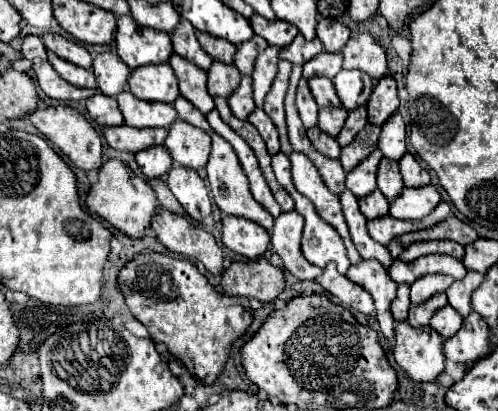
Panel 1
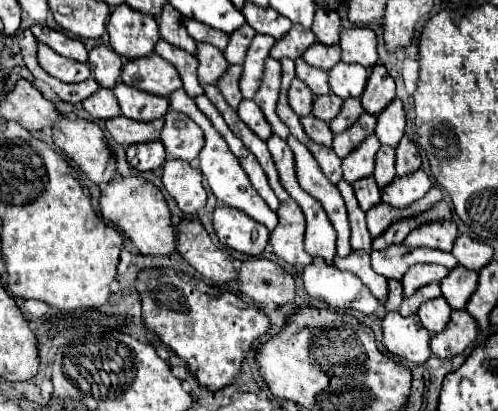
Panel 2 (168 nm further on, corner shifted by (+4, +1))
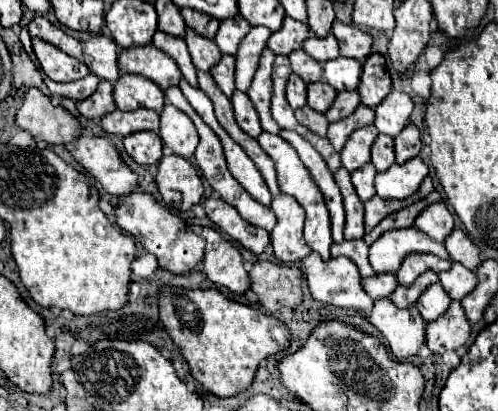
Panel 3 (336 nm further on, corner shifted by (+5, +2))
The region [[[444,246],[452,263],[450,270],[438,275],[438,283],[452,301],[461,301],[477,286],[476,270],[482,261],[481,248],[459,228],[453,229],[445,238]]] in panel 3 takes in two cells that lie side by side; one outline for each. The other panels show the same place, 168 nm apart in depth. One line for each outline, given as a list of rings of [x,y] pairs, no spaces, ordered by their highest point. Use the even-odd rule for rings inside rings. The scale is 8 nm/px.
[[[459,228],[453,229],[453,232],[445,238],[444,246],[450,259],[463,264],[468,270],[476,271],[481,264],[481,248],[470,239],[468,233]]]
[[[452,261],[450,270],[438,275],[438,283],[452,301],[461,301],[477,286],[478,278],[476,271],[468,270],[463,264]]]

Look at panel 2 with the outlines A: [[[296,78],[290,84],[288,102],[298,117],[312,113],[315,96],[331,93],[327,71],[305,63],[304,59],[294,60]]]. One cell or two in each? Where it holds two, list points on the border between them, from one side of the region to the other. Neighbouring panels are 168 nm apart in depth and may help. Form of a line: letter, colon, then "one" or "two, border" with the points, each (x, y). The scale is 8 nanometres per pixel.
A: two, border (296, 78), (299, 78), (311, 90), (314, 96)

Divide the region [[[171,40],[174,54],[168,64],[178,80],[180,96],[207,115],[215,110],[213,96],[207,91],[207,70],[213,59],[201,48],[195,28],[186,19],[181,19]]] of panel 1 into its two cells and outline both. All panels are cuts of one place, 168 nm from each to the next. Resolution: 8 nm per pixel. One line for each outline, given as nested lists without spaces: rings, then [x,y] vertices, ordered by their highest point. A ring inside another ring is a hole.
[[[181,19],[180,24],[171,35],[172,47],[174,53],[186,59],[192,64],[201,68],[201,70],[209,70],[212,65],[212,57],[201,48],[200,42],[196,38],[195,28],[188,20]]]
[[[174,53],[168,62],[179,84],[180,96],[186,98],[201,114],[215,110],[213,96],[207,91],[207,71],[201,70]]]

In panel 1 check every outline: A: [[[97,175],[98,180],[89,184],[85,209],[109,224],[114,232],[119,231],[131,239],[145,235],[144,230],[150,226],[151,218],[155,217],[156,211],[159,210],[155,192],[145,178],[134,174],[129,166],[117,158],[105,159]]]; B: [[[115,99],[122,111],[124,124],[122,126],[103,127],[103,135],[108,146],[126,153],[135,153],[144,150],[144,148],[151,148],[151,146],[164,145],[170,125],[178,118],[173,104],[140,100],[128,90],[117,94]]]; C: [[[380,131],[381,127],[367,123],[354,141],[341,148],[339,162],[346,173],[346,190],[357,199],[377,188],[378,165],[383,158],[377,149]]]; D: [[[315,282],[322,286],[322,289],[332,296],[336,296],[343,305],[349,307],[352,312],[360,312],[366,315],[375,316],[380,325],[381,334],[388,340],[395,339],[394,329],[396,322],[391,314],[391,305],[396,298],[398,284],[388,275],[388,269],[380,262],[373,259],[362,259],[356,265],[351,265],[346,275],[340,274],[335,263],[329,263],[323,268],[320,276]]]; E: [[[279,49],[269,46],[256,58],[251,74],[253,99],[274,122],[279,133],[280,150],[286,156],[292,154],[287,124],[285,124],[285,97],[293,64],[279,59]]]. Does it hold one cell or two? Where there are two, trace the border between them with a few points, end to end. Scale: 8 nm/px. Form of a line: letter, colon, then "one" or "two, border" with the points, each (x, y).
A: one
B: two, border (124, 124), (126, 123), (134, 127), (162, 126), (167, 129)
C: two, border (377, 149), (374, 149), (346, 173)
D: two, border (344, 275), (359, 284), (371, 296), (374, 315)
E: two, border (279, 59), (275, 77), (263, 99), (263, 108)

